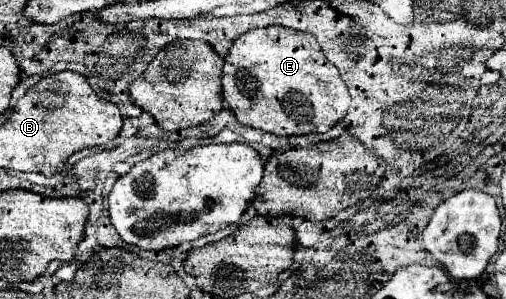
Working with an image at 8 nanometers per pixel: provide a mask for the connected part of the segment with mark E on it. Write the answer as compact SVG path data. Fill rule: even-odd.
M285 26L257 28L241 34L233 42L223 66L223 98L241 124L249 124L279 136L327 132L347 114L351 102L339 70L325 58L317 38L313 34L297 32Z

